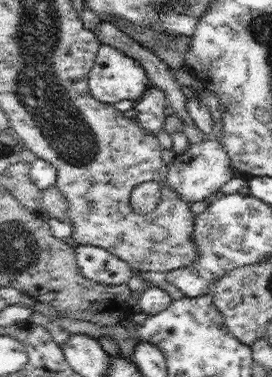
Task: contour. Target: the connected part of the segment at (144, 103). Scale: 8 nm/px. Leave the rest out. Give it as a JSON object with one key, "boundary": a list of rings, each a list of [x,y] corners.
{"boundary":[[[147,87],[137,99],[134,100],[135,120],[141,124],[145,132],[157,136],[165,120],[166,98],[165,91],[159,87]]]}

